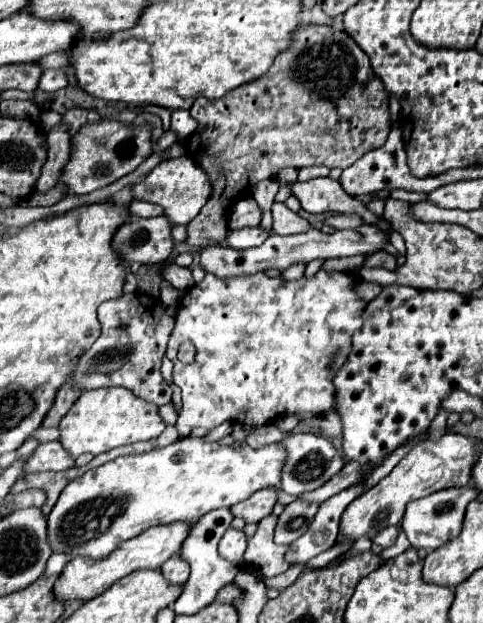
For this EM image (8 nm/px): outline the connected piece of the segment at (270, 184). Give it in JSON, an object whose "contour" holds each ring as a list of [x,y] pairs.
{"contour":[[[267,179],[259,182],[254,188],[252,197],[256,200],[262,212],[261,227],[266,231],[272,230],[271,206],[280,188],[279,181]]]}

